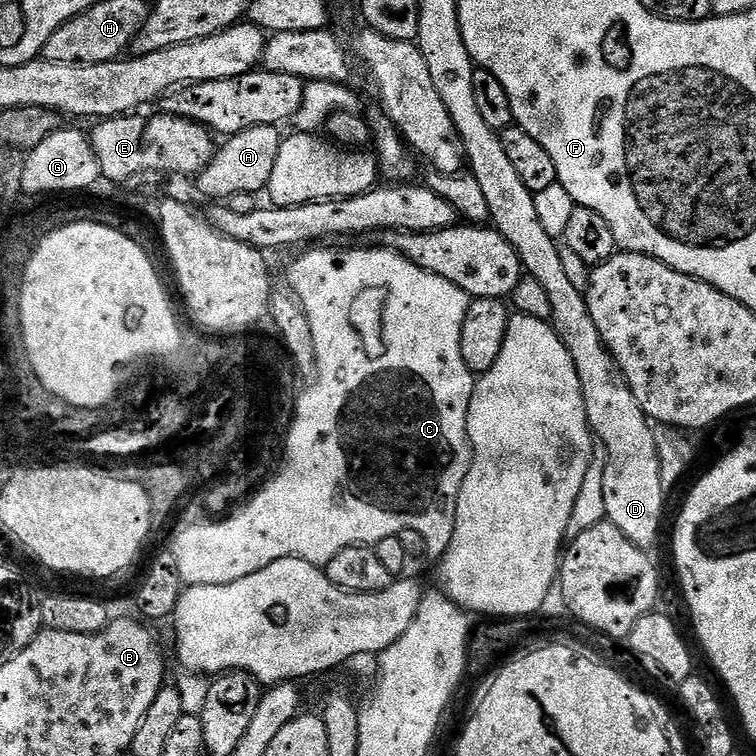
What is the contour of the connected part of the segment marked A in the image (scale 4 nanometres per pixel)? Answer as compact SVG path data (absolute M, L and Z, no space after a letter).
M274 124L254 126L227 137L217 147L212 160L195 177L194 183L200 187L201 194L209 196L212 202L226 202L234 194L263 193L270 182L270 174L274 174L281 139L281 129Z

